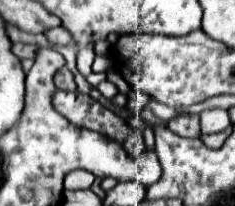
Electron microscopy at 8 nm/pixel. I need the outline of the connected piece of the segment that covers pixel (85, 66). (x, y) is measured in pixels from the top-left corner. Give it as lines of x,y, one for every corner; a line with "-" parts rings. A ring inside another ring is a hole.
89,43
77,54
76,67
84,77
87,77
87,75
89,75
89,73
92,72
91,65
94,59
93,50
94,50
94,43

